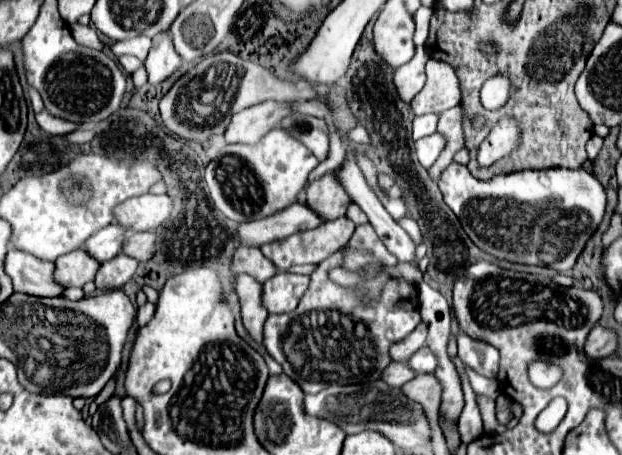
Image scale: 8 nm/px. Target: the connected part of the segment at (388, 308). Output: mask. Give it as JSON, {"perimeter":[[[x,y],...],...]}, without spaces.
{"perimeter":[[[335,252],[327,260],[323,260],[317,270],[309,276],[309,288],[303,294],[299,306],[289,312],[289,314],[279,314],[279,316],[269,316],[265,322],[265,348],[271,352],[271,356],[281,364],[283,372],[299,384],[299,388],[305,394],[317,394],[329,384],[365,384],[381,378],[381,372],[387,368],[391,362],[389,358],[389,346],[403,340],[409,336],[415,326],[421,322],[419,316],[419,300],[417,300],[417,288],[401,278],[391,278],[389,284],[383,290],[383,296],[377,304],[365,306],[359,302],[355,292],[351,288],[341,288],[333,284],[327,278],[327,272],[331,268],[337,268],[343,262],[341,252]]]}

